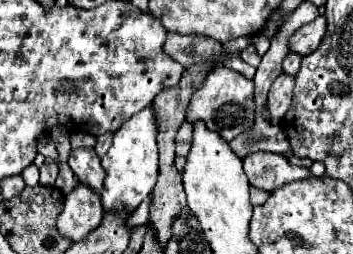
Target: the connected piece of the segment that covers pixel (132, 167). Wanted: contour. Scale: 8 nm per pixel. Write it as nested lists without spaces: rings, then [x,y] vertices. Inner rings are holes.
[[[146,107],[144,111],[132,115],[120,131],[114,133],[114,143],[108,153],[102,157],[106,169],[104,191],[100,195],[104,211],[126,211],[132,213],[152,191],[158,175],[158,145],[156,145],[156,117],[154,109]]]

